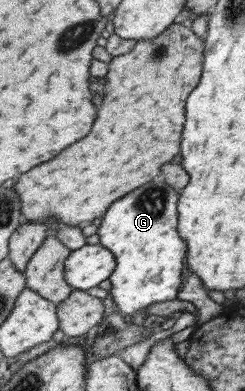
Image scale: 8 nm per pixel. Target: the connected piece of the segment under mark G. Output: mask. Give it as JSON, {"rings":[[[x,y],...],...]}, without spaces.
{"rings":[[[153,179],[120,199],[111,203],[111,208],[102,216],[98,226],[100,243],[110,250],[115,257],[116,267],[109,277],[111,296],[117,310],[130,319],[141,319],[147,316],[146,308],[155,302],[165,302],[177,298],[181,284],[181,268],[187,252],[187,243],[178,231],[178,198],[179,192],[171,188],[163,179]]]}

